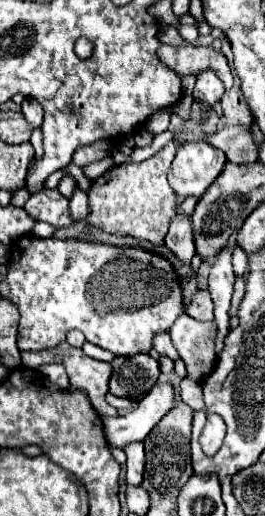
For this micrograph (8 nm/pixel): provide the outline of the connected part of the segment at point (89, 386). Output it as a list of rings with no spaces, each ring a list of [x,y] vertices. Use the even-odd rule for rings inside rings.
[[[66,341],[60,343],[58,347],[52,347],[52,349],[46,349],[46,351],[22,351],[22,365],[28,367],[28,369],[36,369],[38,365],[42,363],[60,363],[64,365],[68,377],[70,377],[70,385],[72,387],[78,387],[78,389],[84,389],[94,405],[94,409],[102,415],[102,417],[116,417],[118,411],[106,403],[106,393],[108,393],[108,379],[110,379],[110,373],[112,373],[112,367],[110,363],[102,363],[102,361],[96,361],[88,355],[84,355],[82,349],[76,349],[72,345],[68,345]]]

